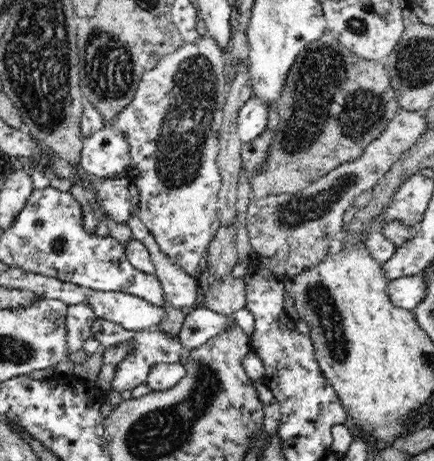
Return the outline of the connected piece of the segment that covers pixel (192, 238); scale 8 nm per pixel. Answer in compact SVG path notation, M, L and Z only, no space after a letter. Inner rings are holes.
M198 37L198 41L194 43L182 42L182 47L178 47L174 53L165 55L150 71L142 74L138 89L136 90L134 100L114 121L106 124L114 124L118 126L129 142L129 150L131 161L126 169L127 176L130 180L137 185L139 189L140 198L140 213L139 218L144 222L147 230L153 235L156 244L160 246L162 253L166 256L171 257L171 260L180 268L183 269L188 275L199 277L200 271L203 268L204 257L207 253L208 247L214 237L214 234L219 230L220 218L218 218L218 191L222 187L222 176L217 164L217 157L219 151L218 131L222 127L222 120L224 118L223 108L225 105L226 98L226 62L224 62L225 51L221 51L218 43L210 38Z

